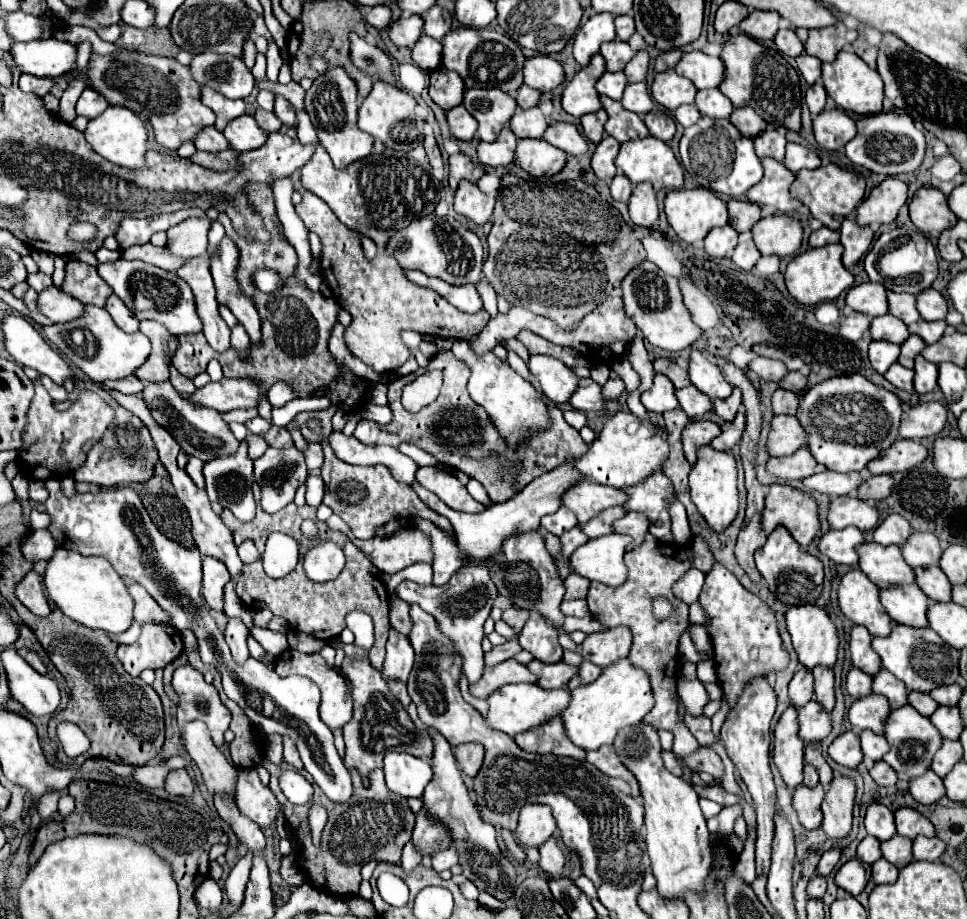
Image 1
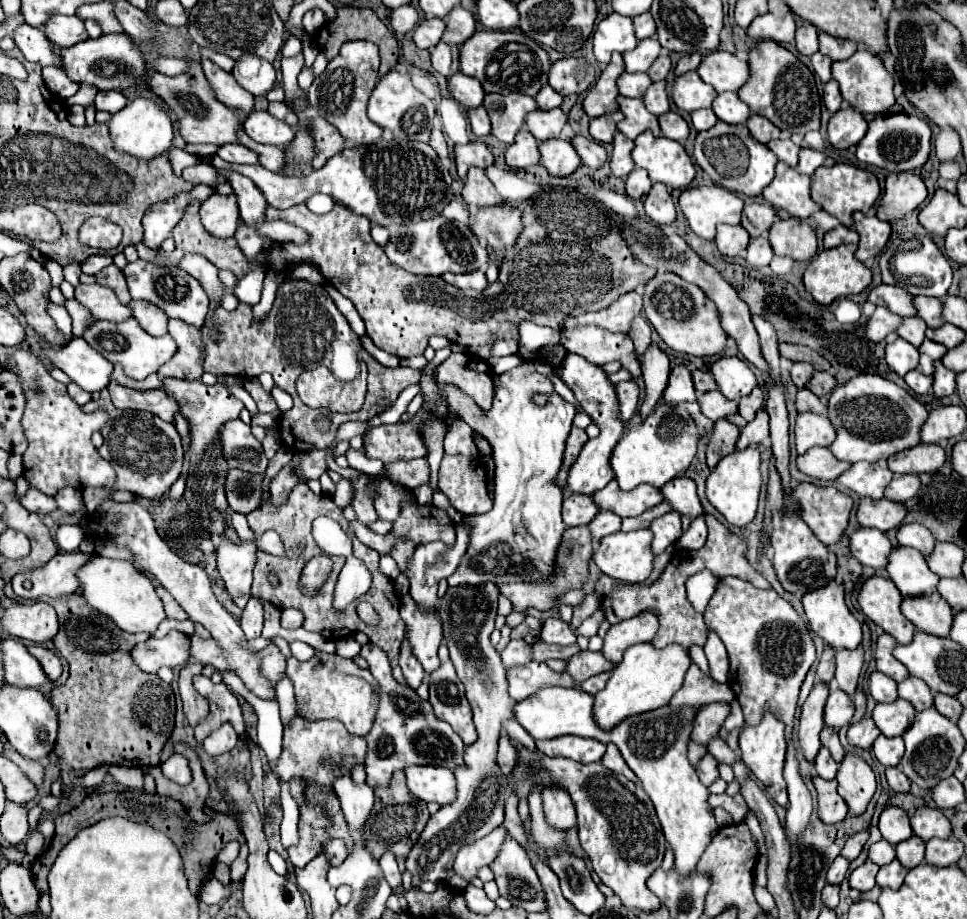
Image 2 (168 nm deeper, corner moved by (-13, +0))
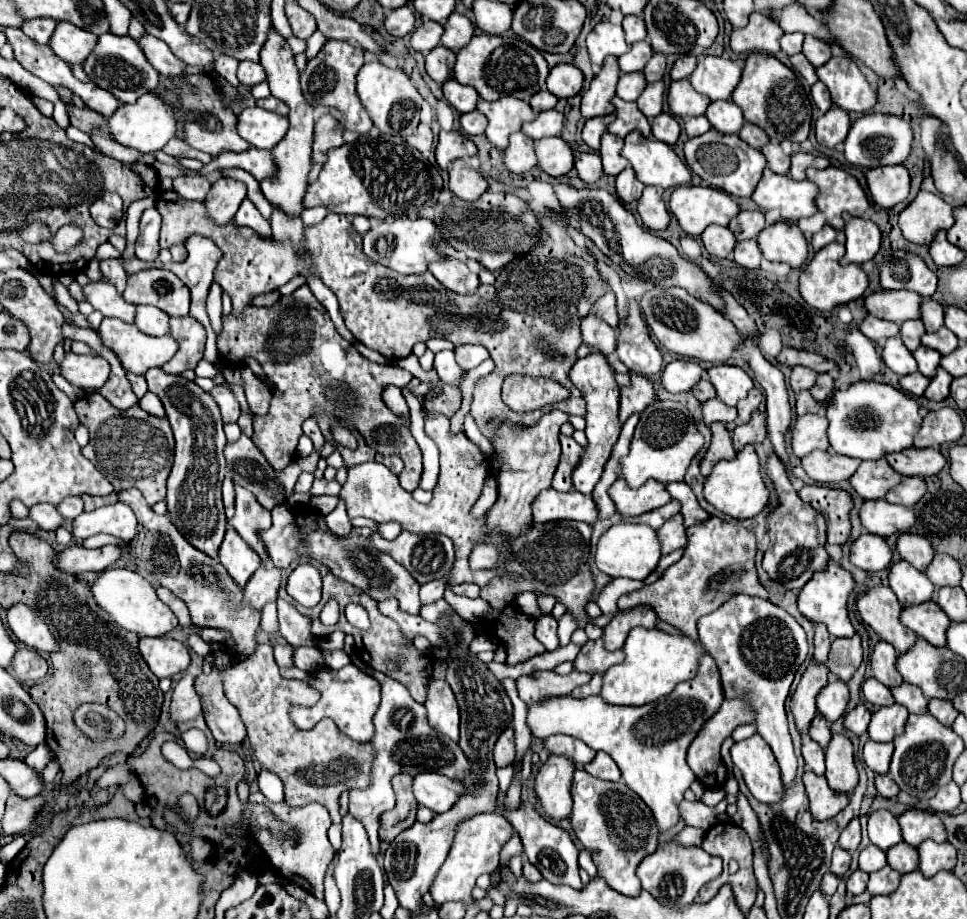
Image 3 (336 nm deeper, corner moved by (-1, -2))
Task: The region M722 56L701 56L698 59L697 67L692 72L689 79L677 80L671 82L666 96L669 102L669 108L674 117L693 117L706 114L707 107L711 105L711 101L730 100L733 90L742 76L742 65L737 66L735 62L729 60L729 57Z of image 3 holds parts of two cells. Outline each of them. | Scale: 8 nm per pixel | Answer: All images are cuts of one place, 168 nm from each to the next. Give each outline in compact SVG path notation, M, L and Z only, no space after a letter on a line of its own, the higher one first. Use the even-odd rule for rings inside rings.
M701 56L695 71L689 76L693 89L708 96L713 102L730 100L742 76L742 65L737 66L729 57Z
M688 79L673 81L670 84L666 100L674 117L684 118L706 114L712 100L696 92Z

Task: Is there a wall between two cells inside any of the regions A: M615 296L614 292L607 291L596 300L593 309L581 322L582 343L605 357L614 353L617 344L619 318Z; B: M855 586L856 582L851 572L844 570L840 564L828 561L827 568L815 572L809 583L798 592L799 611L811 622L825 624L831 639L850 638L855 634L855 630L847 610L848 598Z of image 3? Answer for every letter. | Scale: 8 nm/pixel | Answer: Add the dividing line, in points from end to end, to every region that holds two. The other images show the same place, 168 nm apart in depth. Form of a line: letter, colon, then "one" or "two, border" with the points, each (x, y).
A: two, border (590, 313), (601, 317), (615, 329)
B: one

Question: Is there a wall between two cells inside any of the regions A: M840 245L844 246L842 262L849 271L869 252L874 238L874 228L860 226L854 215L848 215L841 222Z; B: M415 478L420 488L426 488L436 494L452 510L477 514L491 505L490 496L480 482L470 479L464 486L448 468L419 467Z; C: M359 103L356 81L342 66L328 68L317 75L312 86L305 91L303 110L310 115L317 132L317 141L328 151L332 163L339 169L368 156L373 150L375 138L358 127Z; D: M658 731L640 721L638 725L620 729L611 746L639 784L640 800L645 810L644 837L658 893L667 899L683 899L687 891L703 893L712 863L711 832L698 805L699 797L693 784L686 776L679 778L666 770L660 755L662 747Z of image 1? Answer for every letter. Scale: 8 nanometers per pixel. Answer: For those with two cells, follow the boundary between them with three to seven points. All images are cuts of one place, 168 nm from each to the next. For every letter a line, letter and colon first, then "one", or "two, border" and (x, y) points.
A: one
B: two, border (466, 486), (467, 491), (485, 506)
C: one
D: one

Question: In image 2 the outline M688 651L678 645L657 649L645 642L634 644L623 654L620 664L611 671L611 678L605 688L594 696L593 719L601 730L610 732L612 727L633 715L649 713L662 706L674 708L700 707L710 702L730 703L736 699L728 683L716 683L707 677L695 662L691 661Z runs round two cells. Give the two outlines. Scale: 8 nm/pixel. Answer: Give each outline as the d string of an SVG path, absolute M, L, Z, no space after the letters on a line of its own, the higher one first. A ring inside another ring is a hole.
M645 642L634 644L623 654L620 664L611 671L611 678L605 688L594 696L593 719L601 730L610 732L612 727L633 715L649 713L668 705L678 692L692 659L688 651L678 645L669 645L657 649L653 644Z
M691 662L683 679L683 684L671 698L669 706L674 708L700 707L710 702L730 703L736 699L728 683L716 683L707 677L695 662Z

